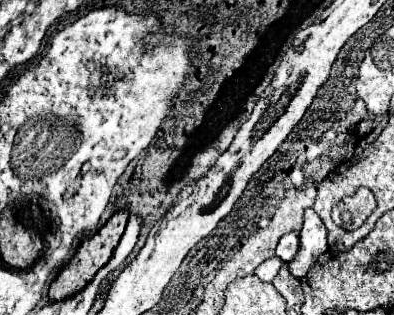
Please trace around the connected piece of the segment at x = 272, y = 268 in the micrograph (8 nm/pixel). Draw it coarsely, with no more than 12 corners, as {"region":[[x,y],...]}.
{"region":[[271,257],[259,267],[259,279],[273,281],[281,263]]}

